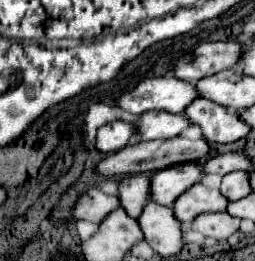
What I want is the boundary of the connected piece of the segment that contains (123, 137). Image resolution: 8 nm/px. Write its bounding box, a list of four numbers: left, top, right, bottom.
[96,120,136,152]

